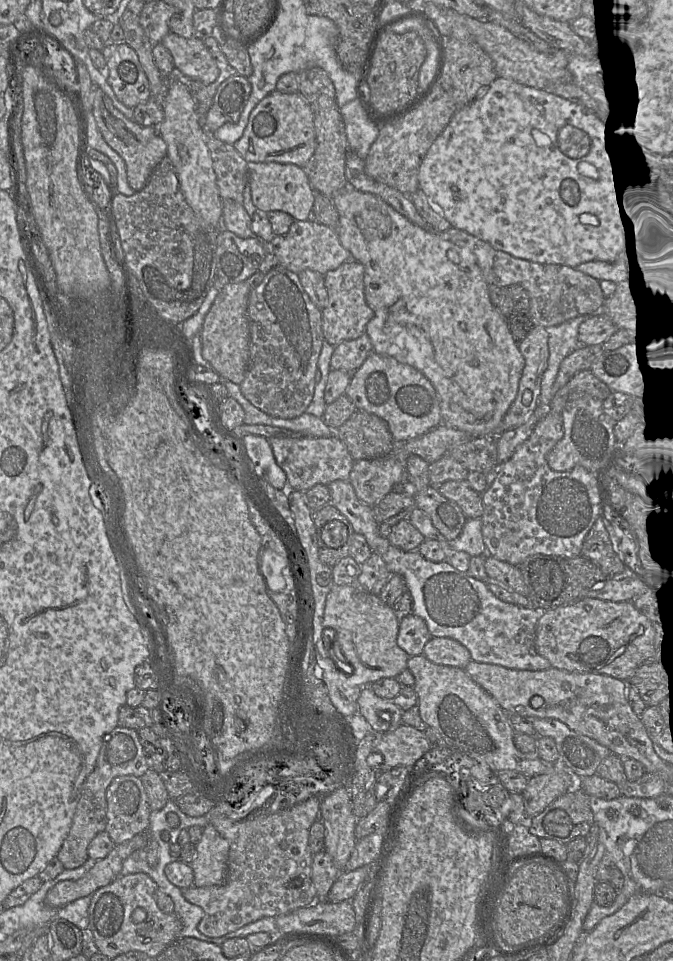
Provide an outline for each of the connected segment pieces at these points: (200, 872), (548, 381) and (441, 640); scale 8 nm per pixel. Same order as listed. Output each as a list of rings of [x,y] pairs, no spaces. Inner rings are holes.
[[[209,823],[203,827],[202,837],[195,847],[197,854],[190,864],[194,874],[193,886],[223,884],[227,877],[228,841]]]
[[[579,316],[560,325],[545,328],[548,334],[548,364],[541,381],[538,406],[549,407],[552,401],[552,387],[559,366],[568,355],[581,348],[578,329],[589,316]]]
[[[432,637],[425,644],[423,655],[439,665],[464,669],[472,660],[469,650],[460,642],[447,637]]]

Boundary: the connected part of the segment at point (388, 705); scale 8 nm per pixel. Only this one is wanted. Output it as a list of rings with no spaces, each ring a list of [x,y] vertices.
[[[371,687],[361,689],[357,707],[359,713],[377,733],[392,731],[402,724],[404,711],[394,704],[393,700],[377,696]]]

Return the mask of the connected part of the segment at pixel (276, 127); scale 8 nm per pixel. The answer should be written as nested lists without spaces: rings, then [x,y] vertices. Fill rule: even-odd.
[[[273,91],[252,110],[242,137],[233,144],[249,162],[276,162],[305,167],[317,147],[314,108],[300,93]]]

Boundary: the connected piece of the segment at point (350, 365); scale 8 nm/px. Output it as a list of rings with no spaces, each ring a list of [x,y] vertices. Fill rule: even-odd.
[[[366,333],[354,340],[344,341],[334,348],[330,361],[331,370],[355,372],[373,351]]]

